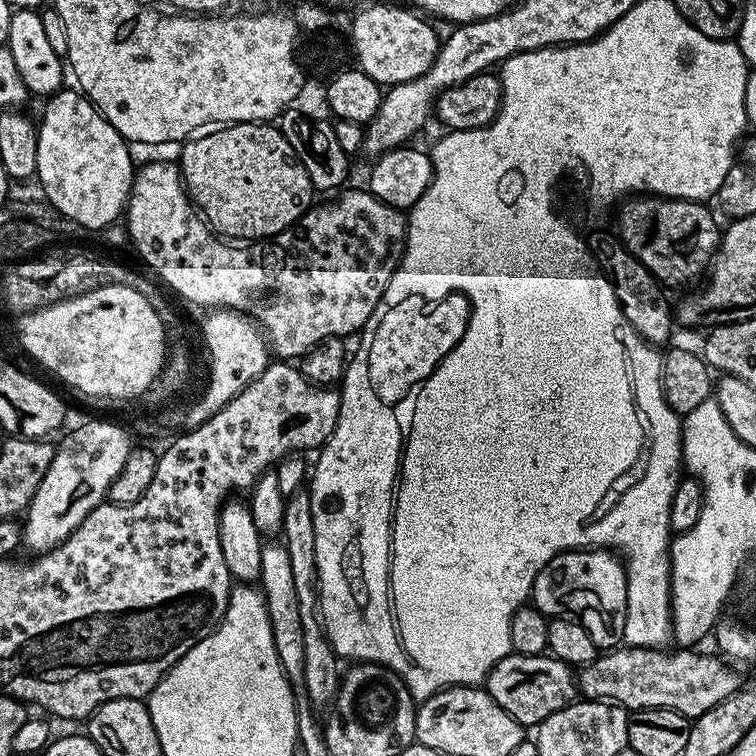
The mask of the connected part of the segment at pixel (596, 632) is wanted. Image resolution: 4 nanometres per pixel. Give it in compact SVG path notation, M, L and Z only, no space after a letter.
M581 548L571 552L559 552L536 575L532 587L531 603L541 614L549 618L567 618L577 624L594 638L597 649L611 650L621 647L624 627L628 617L628 573L626 564L615 551L606 548Z

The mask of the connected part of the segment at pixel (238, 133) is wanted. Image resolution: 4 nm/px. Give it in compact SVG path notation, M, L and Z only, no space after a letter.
M275 123L220 126L215 130L193 135L183 141L181 148L184 149L180 152L178 167L188 199L221 237L235 238L240 242L259 242L265 238L276 238L281 235L279 232L286 231L292 223L293 227L304 213L313 207L314 189L306 174L306 166L302 166L294 146L286 142Z

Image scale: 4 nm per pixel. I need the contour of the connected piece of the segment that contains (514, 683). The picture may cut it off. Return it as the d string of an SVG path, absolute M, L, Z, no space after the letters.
M551 654L543 656L517 656L502 658L488 672L486 690L520 724L538 726L550 714L558 714L578 696L578 680L573 669Z

